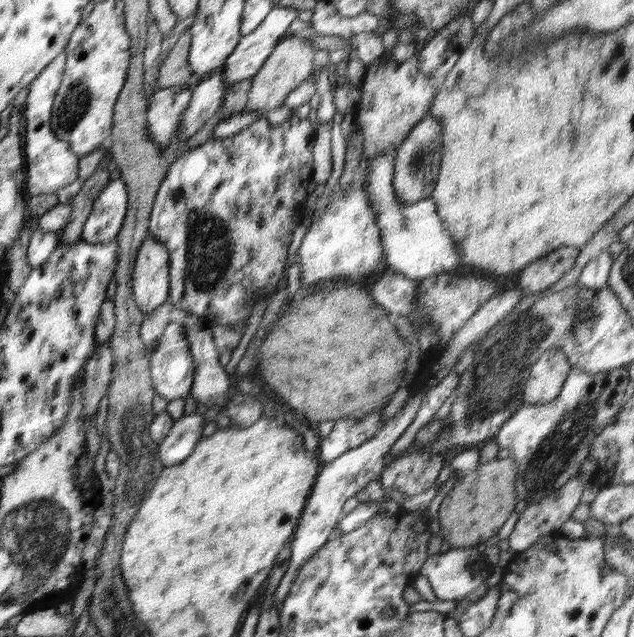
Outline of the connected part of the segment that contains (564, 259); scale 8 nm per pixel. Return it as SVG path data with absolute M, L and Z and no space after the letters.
M574 246L559 247L548 252L521 271L518 287L525 296L546 289L572 269L580 253L580 248Z

